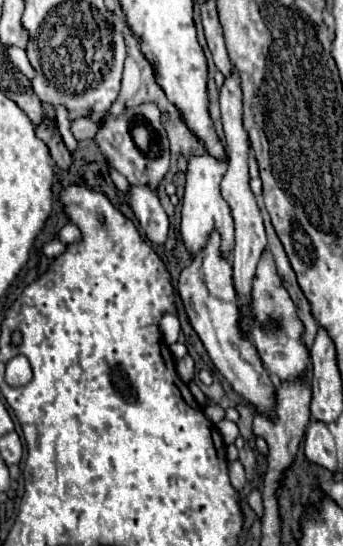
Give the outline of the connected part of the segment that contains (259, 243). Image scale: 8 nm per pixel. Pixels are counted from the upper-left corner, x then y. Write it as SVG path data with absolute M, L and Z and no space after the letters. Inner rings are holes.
M233 72L223 88L221 88L221 114L223 114L223 130L227 138L227 156L229 156L229 168L223 176L221 190L223 198L227 198L231 206L231 214L235 220L235 246L231 250L231 264L233 264L233 284L237 288L237 294L241 298L247 298L251 292L251 278L255 276L255 266L259 262L261 252L267 248L267 236L263 228L261 218L261 206L255 198L255 194L249 188L249 172L247 172L247 156L249 156L249 136L243 128L243 104L241 104L241 88L239 88L239 76Z

